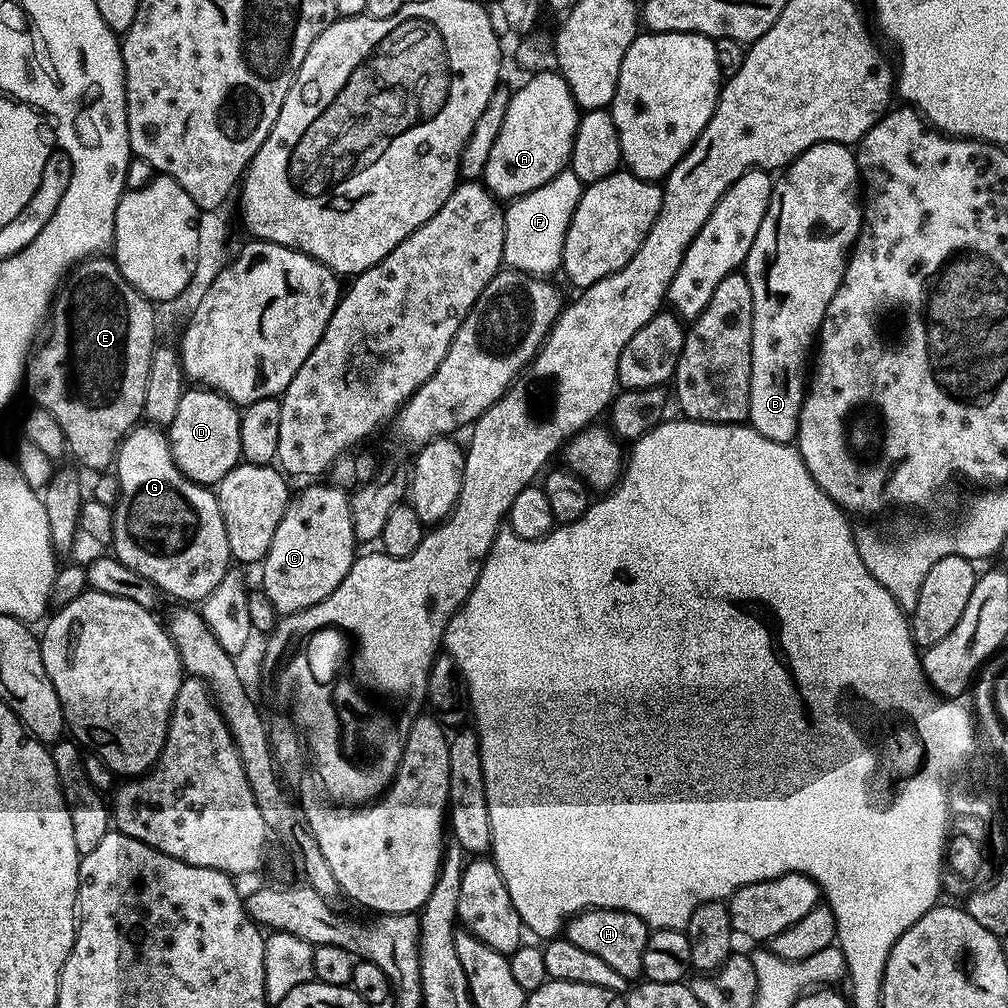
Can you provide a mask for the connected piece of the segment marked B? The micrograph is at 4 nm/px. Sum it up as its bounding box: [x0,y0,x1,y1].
[742,144,862,444]

